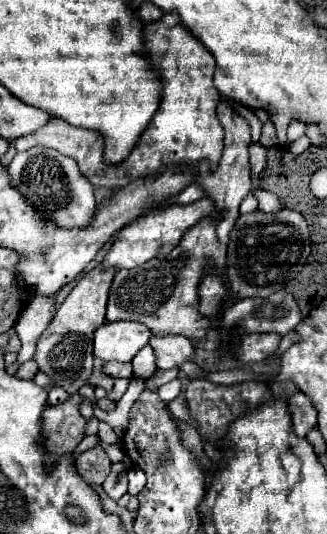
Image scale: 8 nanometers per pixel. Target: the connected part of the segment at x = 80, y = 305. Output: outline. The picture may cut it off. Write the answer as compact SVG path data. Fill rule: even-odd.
M96 266L88 274L84 274L66 296L66 300L60 304L44 334L38 338L34 360L38 362L40 370L48 374L56 384L60 384L68 394L76 394L78 388L84 386L92 374L92 340L96 328L106 322L106 300L114 274L116 268L104 266Z

